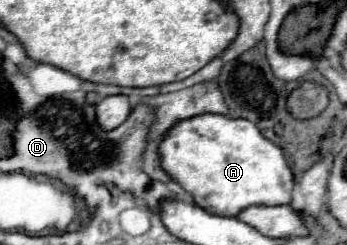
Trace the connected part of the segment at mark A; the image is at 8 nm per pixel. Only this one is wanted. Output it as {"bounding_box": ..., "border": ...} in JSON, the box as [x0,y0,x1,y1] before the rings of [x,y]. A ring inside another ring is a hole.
{"bounding_box":[158,114,294,216],"border":[[[200,114],[198,118],[186,118],[186,122],[176,122],[174,130],[162,138],[158,146],[162,170],[178,182],[198,206],[210,214],[236,216],[242,208],[248,206],[280,206],[290,204],[294,178],[288,168],[284,154],[278,146],[266,140],[254,122],[244,118],[228,118],[224,114]]]}

